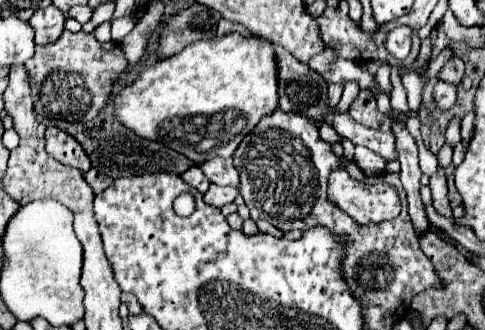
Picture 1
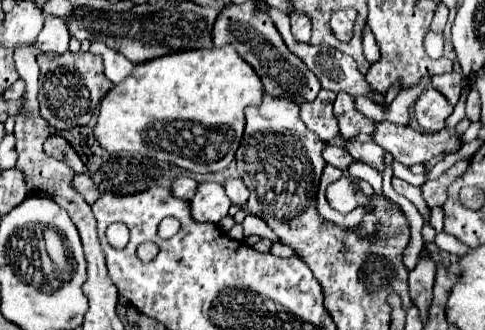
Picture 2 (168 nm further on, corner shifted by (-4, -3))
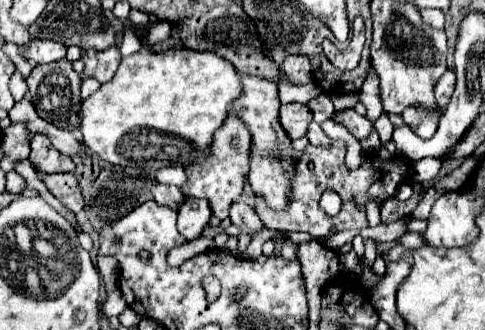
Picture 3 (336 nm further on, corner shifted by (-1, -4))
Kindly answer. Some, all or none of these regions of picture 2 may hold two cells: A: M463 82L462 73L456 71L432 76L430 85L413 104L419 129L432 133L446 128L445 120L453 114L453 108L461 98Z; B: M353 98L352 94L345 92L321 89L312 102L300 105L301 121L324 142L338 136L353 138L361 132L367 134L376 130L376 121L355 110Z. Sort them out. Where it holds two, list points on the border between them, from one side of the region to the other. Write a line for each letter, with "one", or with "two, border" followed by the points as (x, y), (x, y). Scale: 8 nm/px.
A: two, border (429, 85), (434, 87), (453, 107)
B: two, border (337, 93), (332, 101), (332, 114), (336, 119), (340, 135)

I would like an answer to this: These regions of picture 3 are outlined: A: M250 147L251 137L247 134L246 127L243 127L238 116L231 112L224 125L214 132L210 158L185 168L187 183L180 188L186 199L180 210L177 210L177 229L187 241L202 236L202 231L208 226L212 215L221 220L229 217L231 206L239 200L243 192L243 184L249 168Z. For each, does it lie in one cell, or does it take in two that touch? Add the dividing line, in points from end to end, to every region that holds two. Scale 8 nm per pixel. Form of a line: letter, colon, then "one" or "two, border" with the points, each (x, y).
A: two, border (186, 198), (188, 196), (207, 198), (213, 214)

